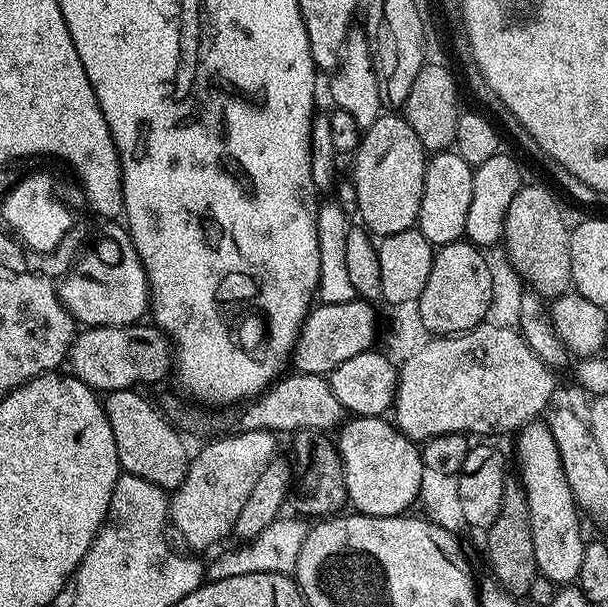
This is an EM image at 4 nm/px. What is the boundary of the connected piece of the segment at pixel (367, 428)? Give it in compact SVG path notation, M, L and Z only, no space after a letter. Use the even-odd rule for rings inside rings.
M382 416L347 419L337 429L336 451L342 460L346 479L346 499L355 513L364 516L401 516L409 513L410 507L421 497L424 469L419 445L399 432L389 419Z

